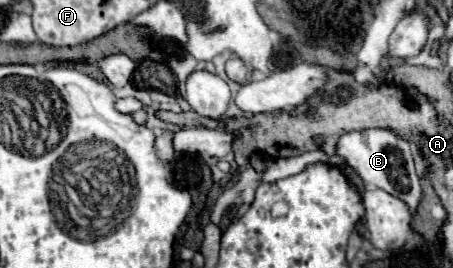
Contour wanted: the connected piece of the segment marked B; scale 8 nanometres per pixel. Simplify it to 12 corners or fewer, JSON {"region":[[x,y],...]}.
{"region":[[386,129],[352,131],[336,155],[370,189],[422,201],[412,145]]}

